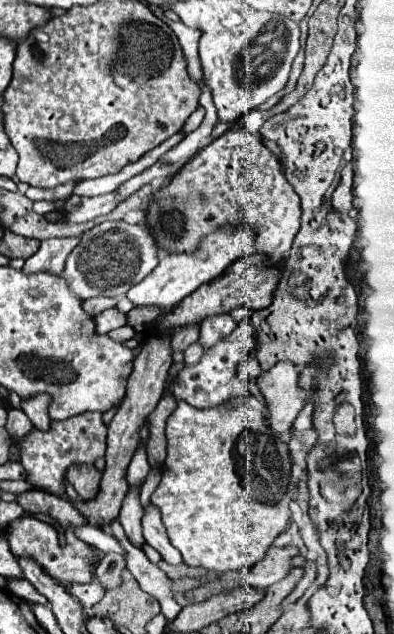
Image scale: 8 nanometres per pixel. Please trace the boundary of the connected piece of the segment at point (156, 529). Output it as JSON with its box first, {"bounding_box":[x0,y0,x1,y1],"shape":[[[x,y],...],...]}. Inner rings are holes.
{"bounding_box":[143,506,181,564],"shape":[[[147,506],[147,510],[145,510],[143,536],[145,536],[145,542],[151,548],[155,548],[167,564],[181,564],[181,554],[179,554],[179,550],[175,550],[171,546],[167,532],[165,532],[165,526],[161,522],[161,514],[155,506]]]}

